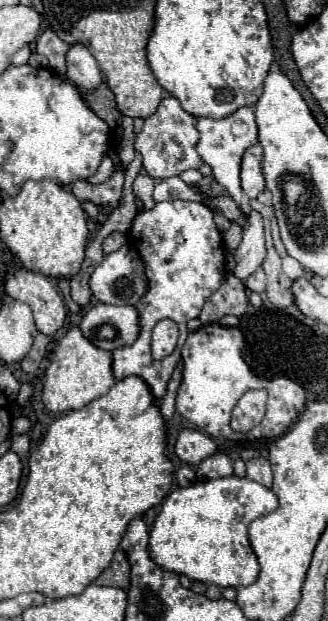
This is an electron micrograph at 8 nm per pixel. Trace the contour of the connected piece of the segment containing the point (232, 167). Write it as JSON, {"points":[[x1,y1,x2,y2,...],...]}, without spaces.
{"points":[[240,107,228,117,222,119,212,119,212,117,198,117,196,119,196,129,200,133,200,141,196,145,198,155,206,165,212,169,212,177,230,193,230,197,240,205,242,203,242,189,240,189,240,159,244,151,252,145,258,143,258,131,256,131,256,121,254,121,254,111,252,107]]}

